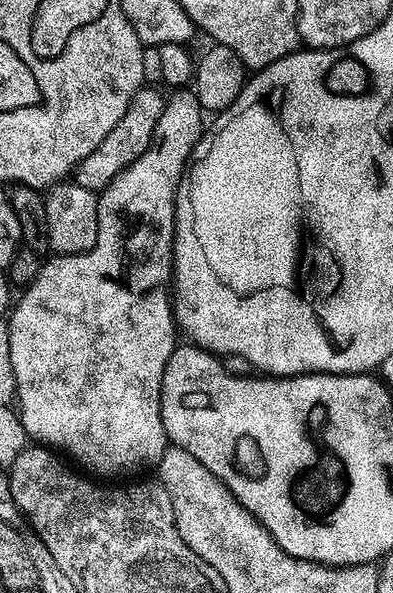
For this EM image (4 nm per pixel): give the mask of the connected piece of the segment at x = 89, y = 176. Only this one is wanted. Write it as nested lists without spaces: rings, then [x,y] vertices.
[[[143,87],[136,91],[136,95],[132,95],[132,103],[128,103],[128,111],[124,111],[124,119],[120,119],[120,123],[116,123],[116,127],[108,131],[104,143],[100,143],[100,147],[96,147],[96,151],[92,151],[92,155],[88,155],[88,159],[81,161],[74,170],[73,184],[88,187],[88,191],[99,194],[108,187],[108,183],[112,183],[112,179],[116,179],[116,175],[120,175],[120,171],[136,163],[136,159],[140,159],[140,155],[148,151],[152,143],[152,135],[156,131],[156,123],[160,123],[160,115],[164,115],[166,106],[166,97],[158,94],[154,89],[157,88]]]

